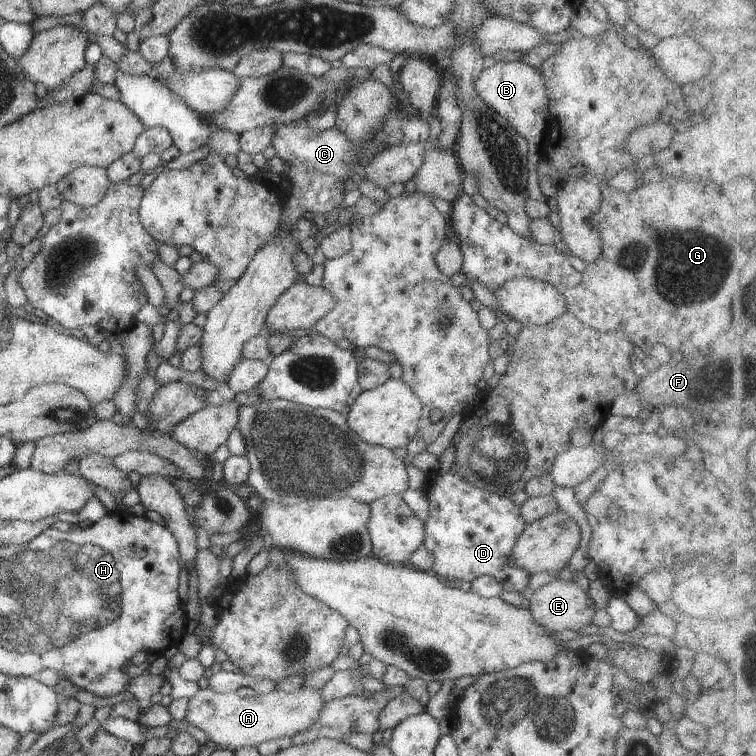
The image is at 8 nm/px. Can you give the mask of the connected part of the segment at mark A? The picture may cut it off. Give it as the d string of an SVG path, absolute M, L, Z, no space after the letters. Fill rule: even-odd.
M206 688L190 698L184 720L204 731L209 743L236 751L241 747L256 747L271 739L292 737L307 730L316 721L324 703L319 690L283 692L273 689L270 693L255 693L252 698L241 698L236 692L218 693Z

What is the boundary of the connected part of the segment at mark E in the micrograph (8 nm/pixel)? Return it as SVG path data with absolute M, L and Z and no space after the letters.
M552 580L549 584L544 584L542 588L529 593L532 619L536 625L541 625L550 631L563 631L565 629L578 631L590 625L592 618L597 612L595 602L589 597L588 592L578 586L576 581Z

